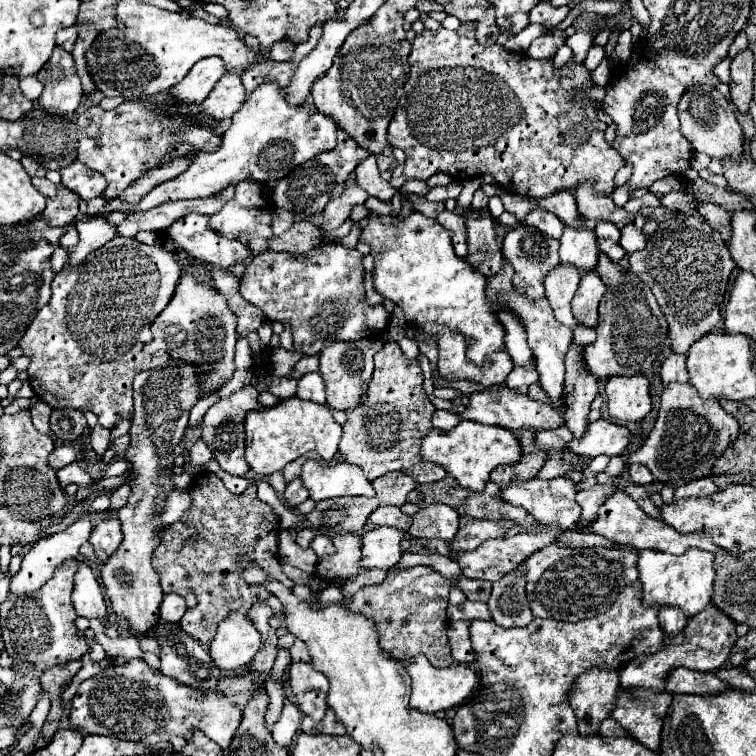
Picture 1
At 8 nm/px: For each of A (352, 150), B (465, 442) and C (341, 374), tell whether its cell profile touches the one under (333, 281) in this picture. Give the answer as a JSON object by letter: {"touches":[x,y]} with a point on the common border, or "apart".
{"A":"apart","B":"apart","C":{"touches":[346,341]}}

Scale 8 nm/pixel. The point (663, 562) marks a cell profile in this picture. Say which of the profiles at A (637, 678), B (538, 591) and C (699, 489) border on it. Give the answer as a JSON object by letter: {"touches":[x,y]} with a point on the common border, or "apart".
{"A":{"touches":[699,612]},"B":{"touches":[637,567]},"C":"apart"}

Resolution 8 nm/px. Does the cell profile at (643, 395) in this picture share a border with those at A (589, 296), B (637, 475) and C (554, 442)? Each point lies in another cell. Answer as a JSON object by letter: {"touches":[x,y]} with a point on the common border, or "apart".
{"A":"apart","B":"apart","C":"apart"}

